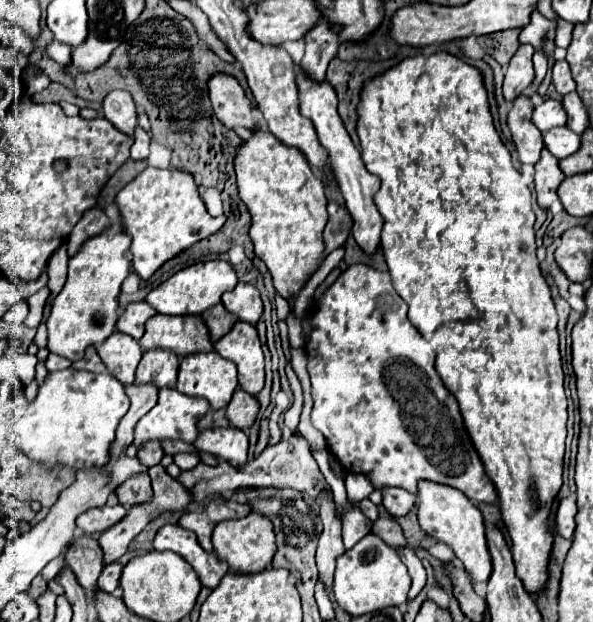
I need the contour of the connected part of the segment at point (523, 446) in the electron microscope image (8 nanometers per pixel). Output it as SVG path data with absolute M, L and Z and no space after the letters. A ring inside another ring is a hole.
M437 51L429 59L423 55L407 57L401 63L389 67L385 73L377 75L365 91L361 91L361 111L357 111L357 135L361 141L361 157L369 173L381 179L381 189L375 195L375 205L385 221L381 231L381 247L385 253L385 261L389 265L389 273L393 277L395 291L409 305L409 319L421 331L421 335L437 345L437 361L435 367L449 391L457 397L465 427L479 451L479 457L485 465L487 477L493 481L499 493L499 505L503 513L503 521L509 529L513 541L513 559L517 565L517 575L523 581L525 589L533 595L543 589L547 581L547 561L553 543L553 535L547 527L547 517L551 513L551 505L555 495L561 489L561 469L565 455L565 435L567 435L567 397L563 389L563 369L559 355L559 335L557 335L557 313L551 299L549 285L539 269L539 261L535 257L535 213L531 209L531 191L523 183L519 171L515 171L511 153L505 143L499 139L497 129L493 125L493 117L489 111L487 89L483 83L483 75L477 67L453 57L447 51Z

